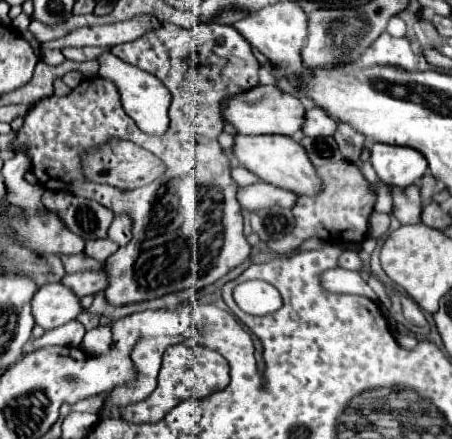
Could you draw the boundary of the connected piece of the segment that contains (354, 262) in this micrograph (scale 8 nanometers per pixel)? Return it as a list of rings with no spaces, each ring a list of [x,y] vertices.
[[[345,250],[345,252],[341,254],[339,266],[341,266],[341,268],[347,268],[347,270],[357,270],[357,272],[363,270],[363,262],[361,262],[359,254],[353,252],[353,250]]]

